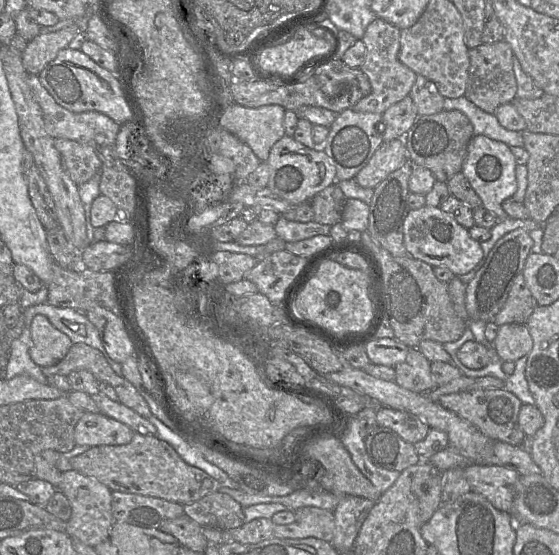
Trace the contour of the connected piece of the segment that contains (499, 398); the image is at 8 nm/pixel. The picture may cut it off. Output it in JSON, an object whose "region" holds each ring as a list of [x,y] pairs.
{"region":[[[505,388],[447,394],[441,396],[438,402],[470,422],[492,440],[522,446],[526,439],[526,435],[518,422],[520,408],[523,403],[516,395]]]}

